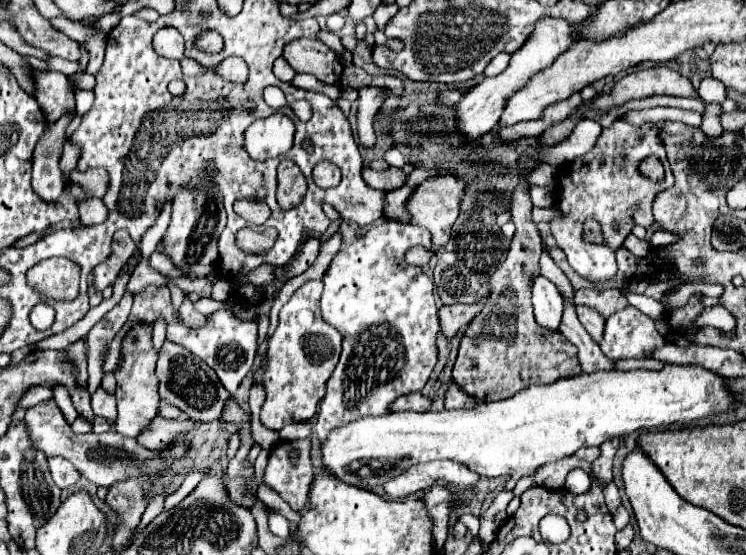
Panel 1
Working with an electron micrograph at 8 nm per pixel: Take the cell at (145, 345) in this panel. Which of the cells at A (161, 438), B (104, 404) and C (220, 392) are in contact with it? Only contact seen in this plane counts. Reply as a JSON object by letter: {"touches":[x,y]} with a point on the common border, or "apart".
{"A":{"touches":[147,426]},"B":{"touches":[116,408]},"C":{"touches":[158,378]}}

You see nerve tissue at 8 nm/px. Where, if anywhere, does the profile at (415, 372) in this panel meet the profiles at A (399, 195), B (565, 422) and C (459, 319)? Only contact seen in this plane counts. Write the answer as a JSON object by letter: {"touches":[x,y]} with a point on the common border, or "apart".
{"A":{"touches":[397,220]},"B":{"touches":[352,421]},"C":{"touches":[438,320]}}

